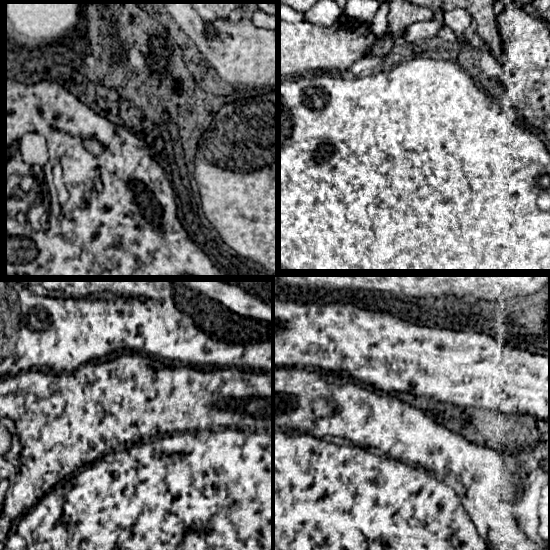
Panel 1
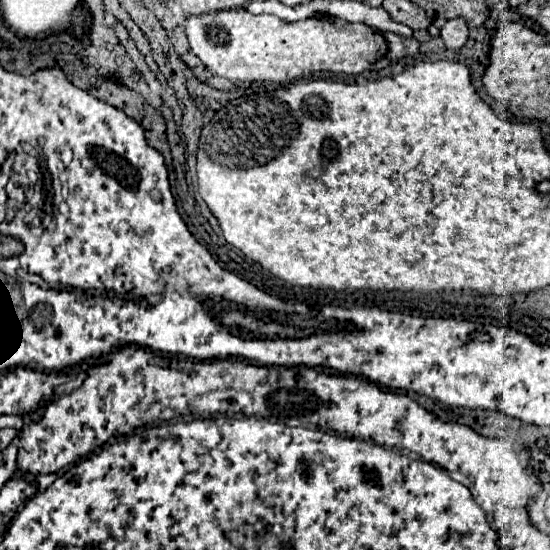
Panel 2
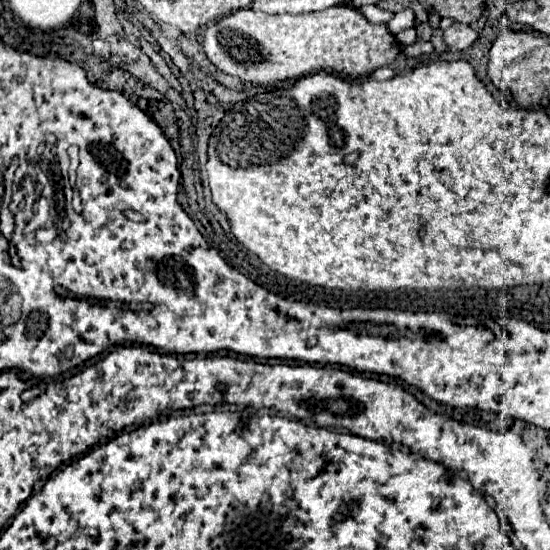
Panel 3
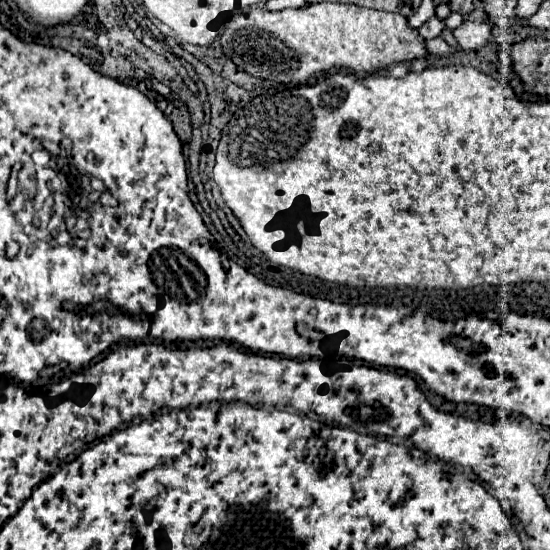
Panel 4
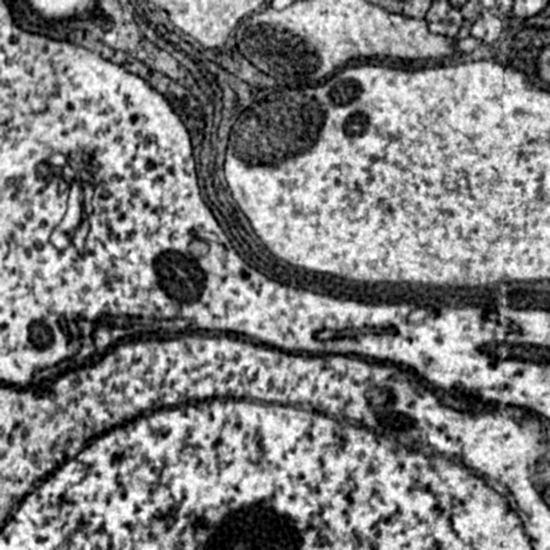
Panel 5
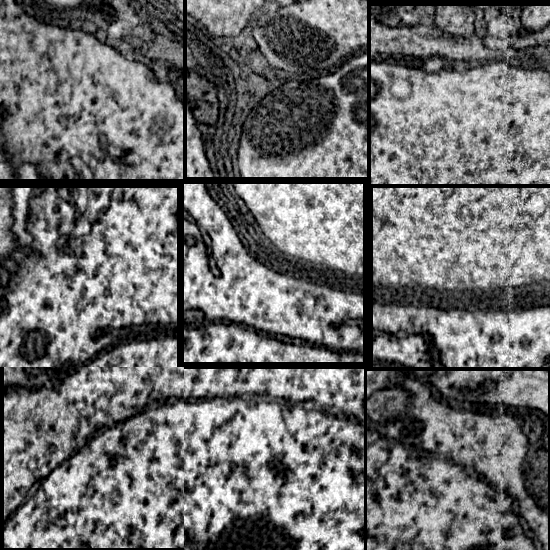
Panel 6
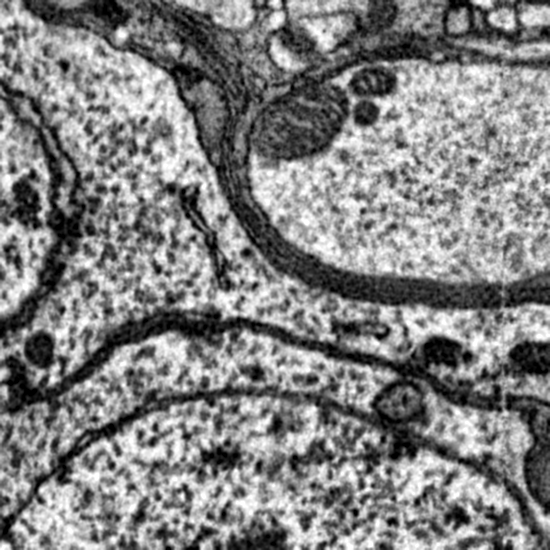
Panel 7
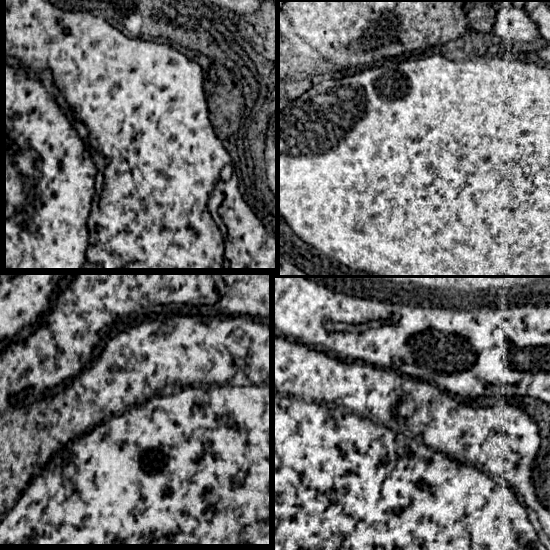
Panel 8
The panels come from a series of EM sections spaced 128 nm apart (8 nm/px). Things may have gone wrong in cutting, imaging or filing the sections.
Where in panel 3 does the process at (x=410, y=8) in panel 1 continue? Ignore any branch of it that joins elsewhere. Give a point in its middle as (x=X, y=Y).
(x=404, y=1)

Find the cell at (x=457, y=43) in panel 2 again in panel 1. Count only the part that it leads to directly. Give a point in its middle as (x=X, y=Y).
(x=459, y=20)

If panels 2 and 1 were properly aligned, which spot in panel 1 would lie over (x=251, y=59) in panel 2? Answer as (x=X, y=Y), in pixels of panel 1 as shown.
(x=258, y=63)

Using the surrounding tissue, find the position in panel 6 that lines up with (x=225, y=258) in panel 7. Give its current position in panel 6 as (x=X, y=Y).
(x=220, y=253)

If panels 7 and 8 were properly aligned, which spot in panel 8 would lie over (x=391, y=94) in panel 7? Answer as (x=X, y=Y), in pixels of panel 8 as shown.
(x=396, y=96)

